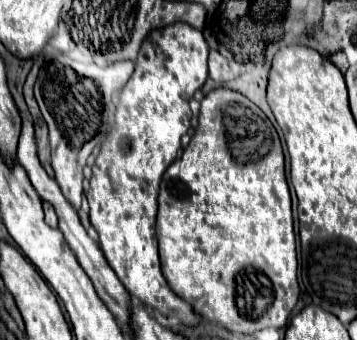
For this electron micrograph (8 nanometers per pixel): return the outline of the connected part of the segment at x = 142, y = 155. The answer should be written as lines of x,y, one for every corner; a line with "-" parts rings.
175,22
171,26
165,26
161,30
155,30
151,34
135,60
135,72
125,84
125,88
119,94
117,110
115,110
115,124
109,132
107,140
101,144
101,152
95,158
93,164
93,176
91,176
91,190
85,194
91,206
91,224
99,234
99,246
103,250
103,256
107,258
109,266
119,276
121,284
127,288
131,296
137,296
143,304
157,308
163,314
177,312
177,316
185,324
197,324
197,316
191,310
191,306
181,300
165,282
159,266
159,254
157,254
157,240
155,240
155,214
157,214
157,192
161,184
161,176
167,170
167,166
175,160
177,150
181,148
181,136
189,130
189,100
193,98
195,90
203,86
207,80
207,52
209,46
203,40
201,30
185,24

